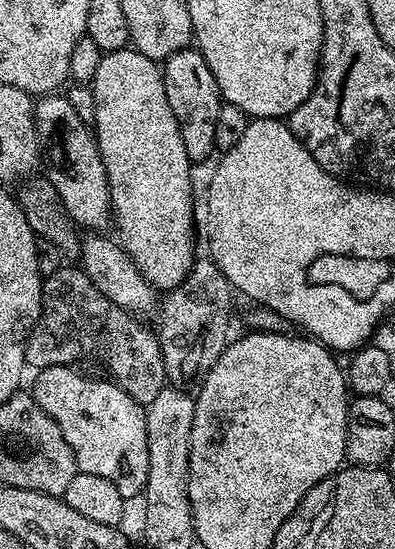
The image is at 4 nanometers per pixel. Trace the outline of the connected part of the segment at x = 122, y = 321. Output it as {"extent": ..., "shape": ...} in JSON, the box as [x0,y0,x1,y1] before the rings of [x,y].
{"extent":[24,268,166,407],"shape":[[[62,268],[54,276],[43,279],[40,315],[26,340],[24,360],[33,371],[51,366],[72,366],[85,358],[101,362],[109,370],[111,381],[121,386],[135,402],[148,407],[166,388],[164,361],[157,331],[143,326],[139,317],[118,308],[86,276],[83,269]]]}

